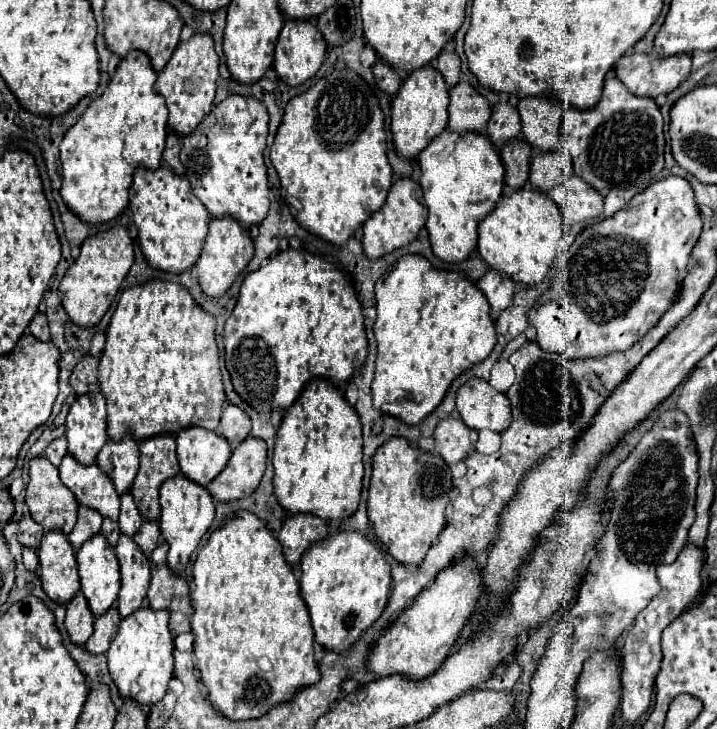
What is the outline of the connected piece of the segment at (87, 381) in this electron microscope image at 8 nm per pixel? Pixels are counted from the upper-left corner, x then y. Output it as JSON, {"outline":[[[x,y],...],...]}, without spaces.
{"outline":[[[84,355],[72,371],[70,385],[78,395],[98,391],[98,357]]]}

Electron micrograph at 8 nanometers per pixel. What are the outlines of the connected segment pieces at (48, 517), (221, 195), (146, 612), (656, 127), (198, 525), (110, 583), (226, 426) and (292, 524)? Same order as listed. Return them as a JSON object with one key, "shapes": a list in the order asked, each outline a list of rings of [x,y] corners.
{"shapes":[[[[34,457],[30,459],[30,495],[26,489],[26,505],[30,509],[30,515],[34,517],[36,523],[40,523],[46,531],[50,529],[62,529],[64,533],[70,533],[74,523],[76,523],[76,509],[78,509],[78,501],[74,499],[74,493],[60,483],[60,473],[58,467],[54,467],[46,457]]],[[[230,95],[222,103],[214,105],[212,111],[202,119],[202,123],[190,133],[182,137],[182,151],[180,161],[186,169],[186,177],[192,185],[194,195],[206,205],[212,217],[230,215],[234,217],[242,227],[250,227],[254,223],[260,223],[266,217],[268,211],[268,171],[264,165],[264,147],[268,137],[268,111],[262,101],[254,97],[242,97],[242,95]]],[[[150,607],[136,609],[132,615],[122,619],[116,637],[106,651],[108,669],[120,695],[132,697],[140,705],[154,705],[168,691],[168,681],[174,669],[174,639],[168,627],[168,617],[168,611],[154,611]]],[[[608,77],[596,107],[588,111],[570,107],[563,115],[558,149],[570,157],[574,173],[590,183],[598,193],[606,193],[610,189],[648,187],[664,167],[660,109],[654,99],[636,97],[626,91],[618,77]]],[[[184,475],[170,477],[166,483],[160,487],[160,531],[162,537],[168,541],[170,551],[168,551],[168,567],[174,573],[182,573],[186,563],[190,561],[192,551],[198,547],[202,535],[210,529],[214,521],[214,497],[208,493],[206,487],[190,481]]],[[[94,535],[76,553],[82,593],[98,617],[116,603],[120,591],[120,563],[106,535]]],[[[226,403],[224,411],[222,411],[218,433],[222,433],[232,445],[238,445],[240,441],[244,441],[250,435],[250,417],[248,417],[248,413],[244,409],[240,409],[238,405]]],[[[296,513],[288,515],[280,533],[278,541],[284,547],[284,557],[290,565],[298,563],[302,553],[310,547],[310,543],[316,543],[328,535],[328,525],[324,519],[312,513]]]]}

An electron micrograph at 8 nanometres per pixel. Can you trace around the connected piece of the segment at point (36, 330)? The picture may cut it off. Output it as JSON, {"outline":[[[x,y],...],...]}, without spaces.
{"outline":[[[38,313],[32,323],[30,323],[30,331],[34,337],[38,337],[40,341],[48,341],[50,339],[50,331],[48,331],[48,319],[44,313]]]}

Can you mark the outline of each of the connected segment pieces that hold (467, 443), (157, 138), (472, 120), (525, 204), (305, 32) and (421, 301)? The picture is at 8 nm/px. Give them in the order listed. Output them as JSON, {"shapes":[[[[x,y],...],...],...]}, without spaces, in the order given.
{"shapes":[[[[446,417],[442,423],[438,423],[434,431],[434,441],[436,441],[436,453],[450,465],[456,461],[462,461],[466,455],[470,455],[476,447],[478,433],[466,423],[462,423],[460,417]]],[[[132,49],[118,65],[106,91],[64,133],[60,143],[62,199],[88,223],[104,223],[128,205],[128,189],[136,165],[158,167],[168,135],[168,109],[154,89],[156,71],[144,51]]],[[[460,81],[458,87],[450,89],[448,113],[450,113],[450,119],[448,119],[450,131],[484,133],[492,111],[484,95],[480,95],[468,81]]],[[[522,187],[500,197],[494,211],[484,217],[478,227],[478,255],[496,271],[506,273],[518,283],[536,285],[540,283],[558,249],[558,243],[564,235],[562,213],[554,199],[532,187]]],[[[286,19],[284,27],[280,31],[278,43],[276,43],[276,55],[274,55],[274,69],[282,81],[288,85],[300,85],[306,79],[314,77],[318,67],[324,61],[328,47],[322,39],[322,33],[308,21],[308,19]]],[[[424,255],[400,257],[382,281],[376,283],[376,309],[378,319],[374,323],[374,335],[378,355],[372,381],[372,403],[404,423],[420,423],[430,411],[434,411],[454,377],[484,361],[496,343],[490,305],[482,299],[482,291],[478,291],[476,283],[472,283],[462,271],[442,271],[432,267]]]]}

